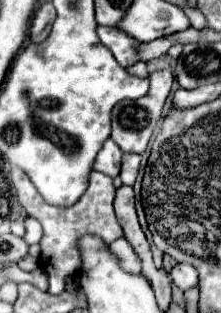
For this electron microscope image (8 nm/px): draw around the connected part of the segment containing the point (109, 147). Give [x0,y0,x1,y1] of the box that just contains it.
[93,139,123,177]

